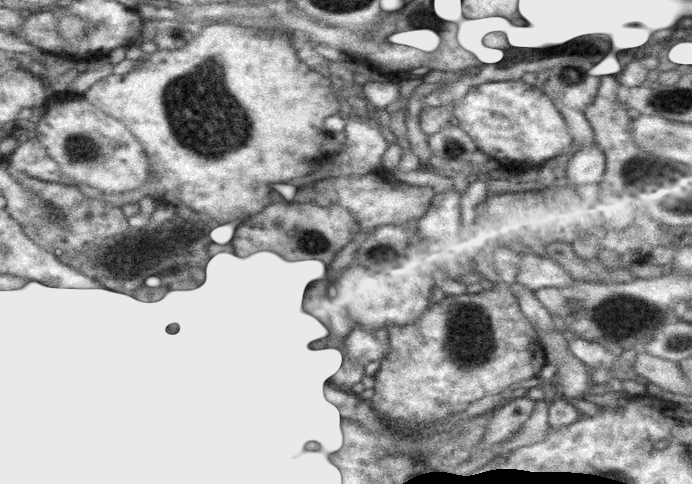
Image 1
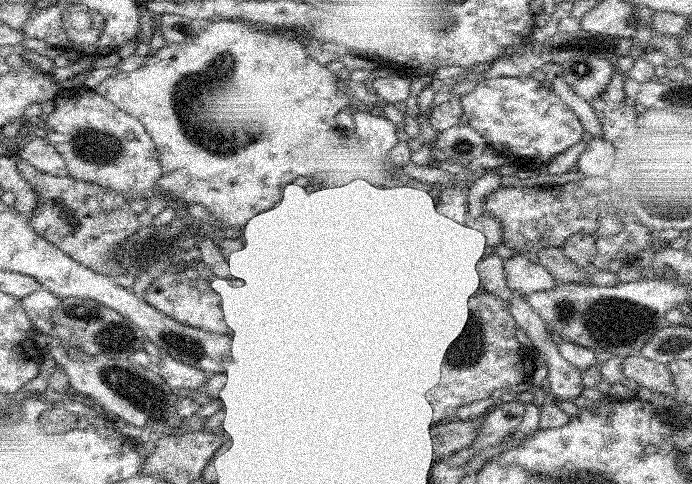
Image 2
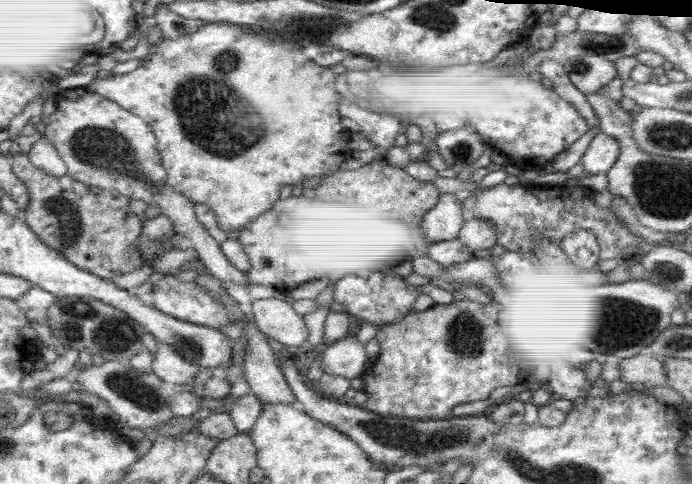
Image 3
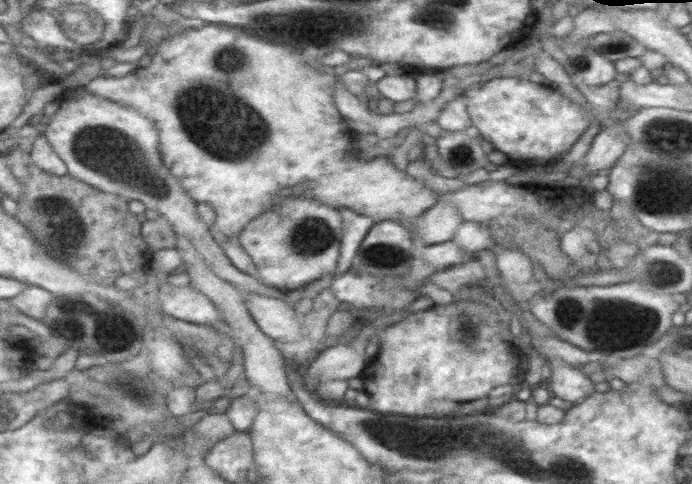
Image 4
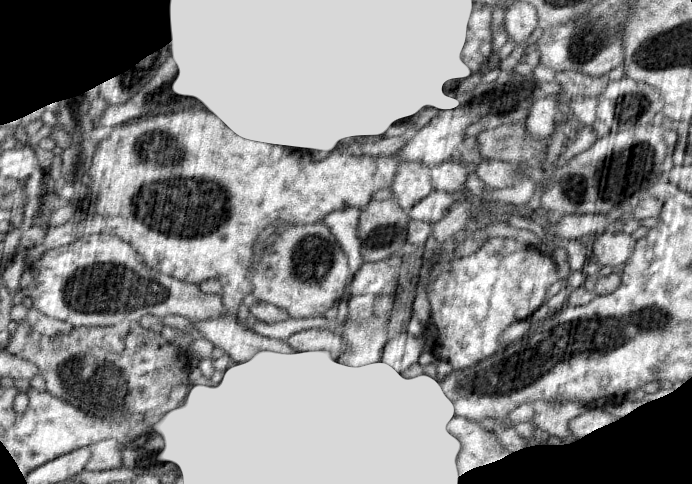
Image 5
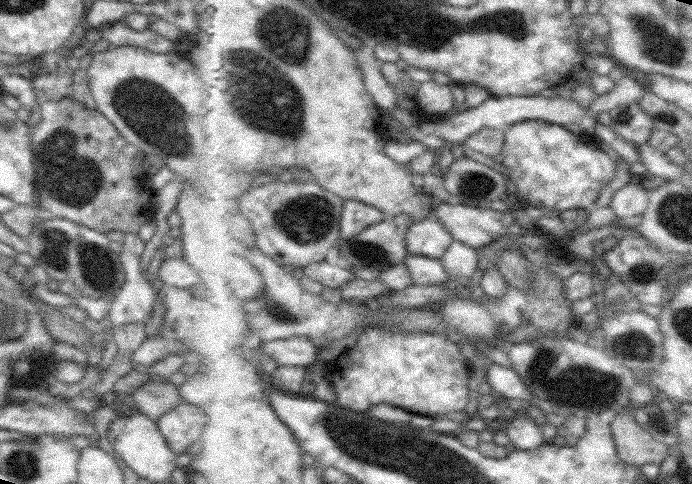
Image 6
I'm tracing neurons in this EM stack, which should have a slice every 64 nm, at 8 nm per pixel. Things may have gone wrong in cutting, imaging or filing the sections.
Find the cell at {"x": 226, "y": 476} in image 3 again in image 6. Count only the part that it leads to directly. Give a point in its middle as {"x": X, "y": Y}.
{"x": 181, "y": 426}

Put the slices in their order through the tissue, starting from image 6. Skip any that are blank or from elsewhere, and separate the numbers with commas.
6, 5, 4, 3, 2, 1

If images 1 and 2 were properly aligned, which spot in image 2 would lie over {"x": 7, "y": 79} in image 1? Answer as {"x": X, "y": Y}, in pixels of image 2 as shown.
{"x": 16, "y": 75}

